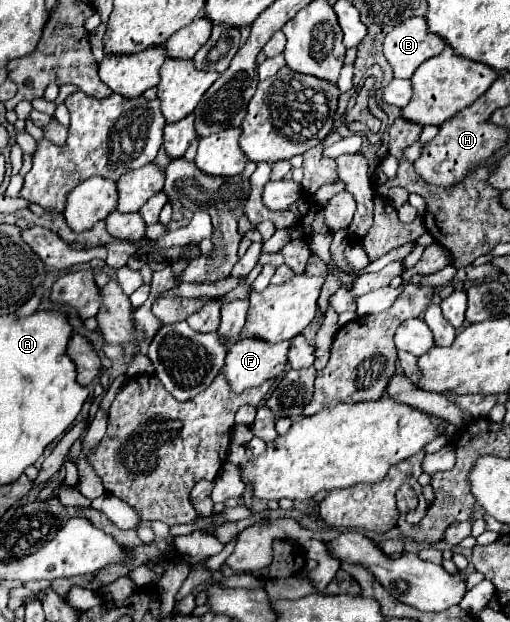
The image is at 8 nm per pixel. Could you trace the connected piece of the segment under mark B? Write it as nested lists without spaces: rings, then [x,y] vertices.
[[[422,16],[404,20],[384,38],[384,56],[394,70],[394,78],[410,78],[424,60],[440,54],[444,48],[446,42],[426,28]]]

